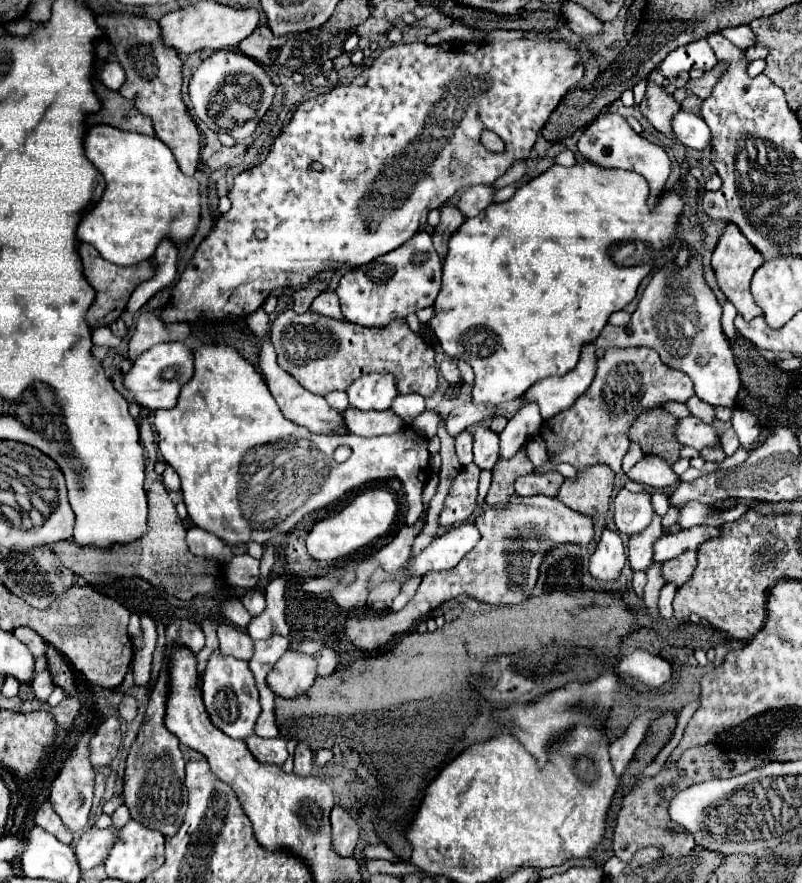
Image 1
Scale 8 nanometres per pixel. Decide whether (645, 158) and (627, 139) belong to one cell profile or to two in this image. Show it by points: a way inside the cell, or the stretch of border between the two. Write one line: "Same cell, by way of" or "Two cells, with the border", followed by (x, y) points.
Same cell, by way of (640, 150)

